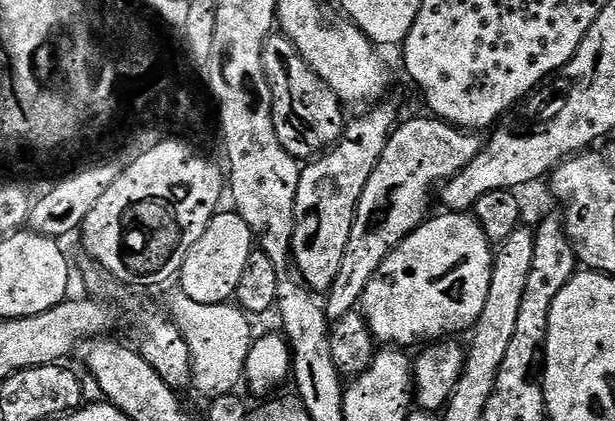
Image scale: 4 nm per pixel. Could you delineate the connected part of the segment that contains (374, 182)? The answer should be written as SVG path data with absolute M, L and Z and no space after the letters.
M432 116L417 118L405 124L400 123L390 139L386 148L373 170L369 174L369 182L365 182L365 190L361 194L361 202L357 206L357 214L353 222L353 230L349 234L349 246L345 246L345 258L341 262L341 270L337 270L331 291L325 296L325 311L328 321L334 322L345 318L345 314L356 311L360 307L365 290L377 274L381 262L405 239L410 232L415 231L420 224L428 219L427 207L431 204L431 191L453 179L460 170L469 166L480 152L483 142L476 133L455 128L443 120L436 120Z

